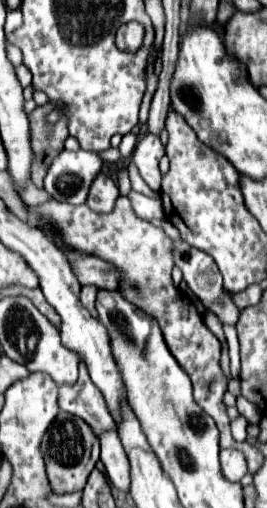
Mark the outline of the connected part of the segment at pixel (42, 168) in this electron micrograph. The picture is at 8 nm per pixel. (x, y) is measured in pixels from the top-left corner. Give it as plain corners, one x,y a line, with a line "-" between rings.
48,102
46,106
36,106
36,110
30,114
32,150
36,154
36,160
32,166
32,182
38,188
42,188
42,178
46,176
50,162
64,150
64,140
68,138
64,116
52,126
46,122
46,116
50,110
54,110
52,102

